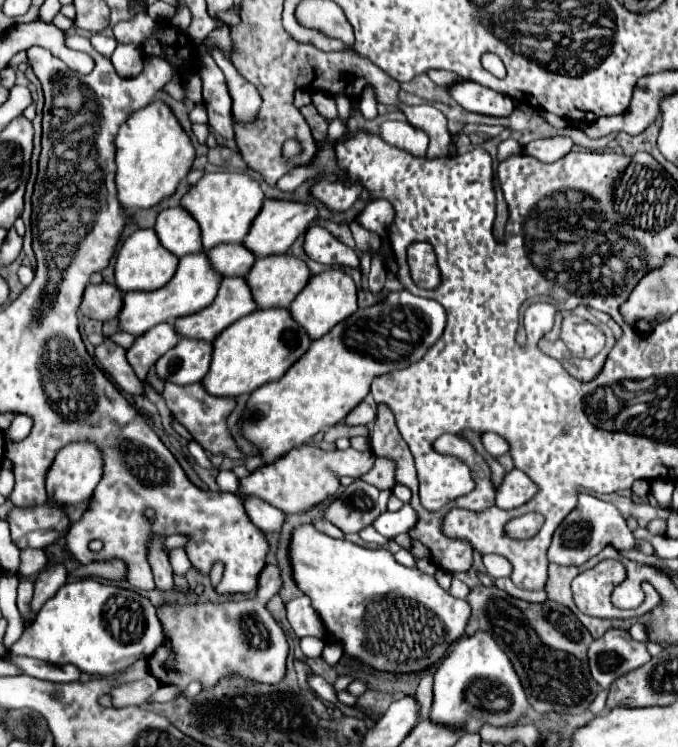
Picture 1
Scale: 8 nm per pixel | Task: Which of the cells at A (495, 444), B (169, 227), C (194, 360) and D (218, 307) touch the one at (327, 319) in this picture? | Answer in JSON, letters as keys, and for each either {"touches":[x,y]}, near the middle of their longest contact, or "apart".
{"A":"apart","B":"apart","C":"apart","D":"apart"}

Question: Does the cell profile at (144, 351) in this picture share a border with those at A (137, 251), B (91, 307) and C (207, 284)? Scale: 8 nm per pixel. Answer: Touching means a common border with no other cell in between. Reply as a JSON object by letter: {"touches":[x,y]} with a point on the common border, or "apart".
{"A":"apart","B":"apart","C":{"touches":[153,327]}}

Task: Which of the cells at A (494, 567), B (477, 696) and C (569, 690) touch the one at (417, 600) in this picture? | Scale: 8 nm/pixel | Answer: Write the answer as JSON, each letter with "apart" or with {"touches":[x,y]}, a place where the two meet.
{"A":"apart","B":{"touches":[451,646]},"C":{"touches":[470,615]}}

